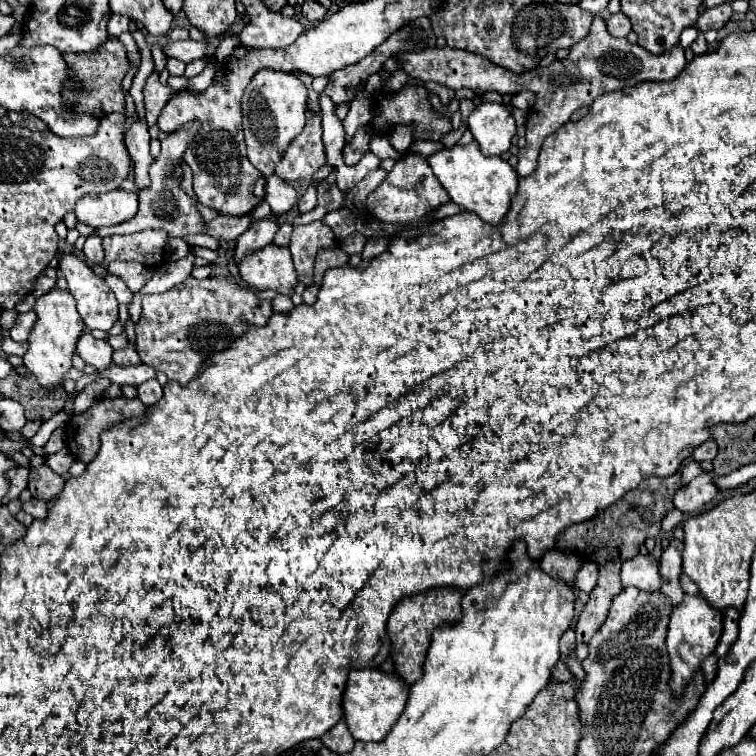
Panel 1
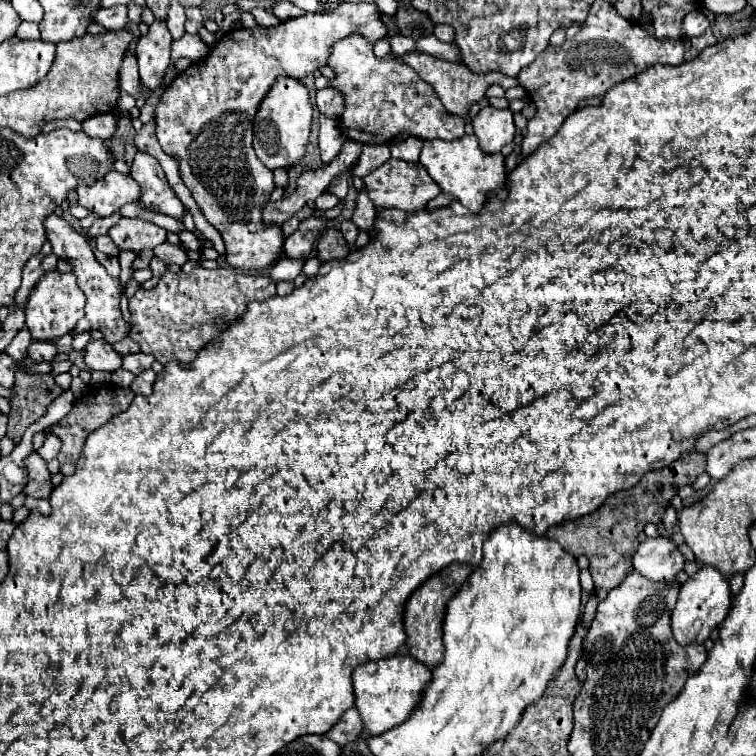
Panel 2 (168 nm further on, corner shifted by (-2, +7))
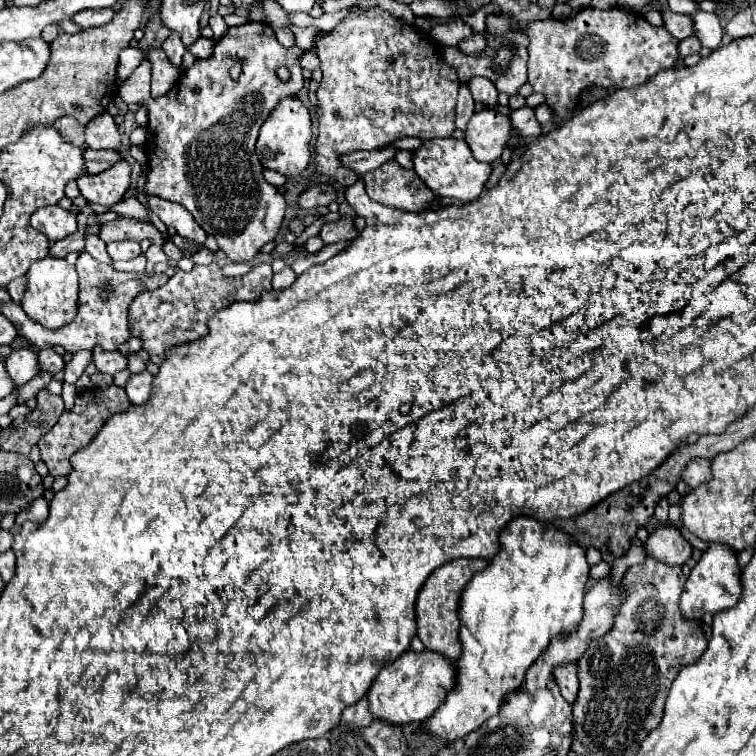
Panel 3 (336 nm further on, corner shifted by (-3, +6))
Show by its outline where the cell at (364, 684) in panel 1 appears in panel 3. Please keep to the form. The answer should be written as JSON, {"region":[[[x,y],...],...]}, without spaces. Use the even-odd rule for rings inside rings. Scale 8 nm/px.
{"region":[[[406,651],[390,667],[384,667],[376,675],[372,687],[366,693],[366,699],[370,703],[370,715],[374,719],[382,719],[394,725],[406,725],[428,719],[438,709],[450,687],[454,687],[452,661],[432,651],[422,651],[422,653]]]}

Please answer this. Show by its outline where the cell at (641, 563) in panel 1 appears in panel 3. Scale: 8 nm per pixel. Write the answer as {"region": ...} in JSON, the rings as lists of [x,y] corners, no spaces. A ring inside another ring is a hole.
{"region":[[[658,527],[644,543],[648,557],[666,565],[684,565],[692,555],[692,545],[676,527]]]}

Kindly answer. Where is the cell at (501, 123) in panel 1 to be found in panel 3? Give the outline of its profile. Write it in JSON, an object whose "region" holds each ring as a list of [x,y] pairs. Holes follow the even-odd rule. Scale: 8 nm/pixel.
{"region":[[[482,109],[472,115],[466,129],[466,143],[476,161],[492,163],[500,159],[504,147],[512,139],[510,119],[496,109]]]}

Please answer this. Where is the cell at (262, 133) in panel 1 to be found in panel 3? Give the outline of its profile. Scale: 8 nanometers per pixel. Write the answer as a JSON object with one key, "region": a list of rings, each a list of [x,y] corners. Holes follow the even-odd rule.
{"region":[[[284,97],[282,103],[270,113],[260,129],[256,141],[256,155],[264,169],[274,169],[286,177],[298,177],[310,161],[310,139],[312,139],[312,119],[306,105],[298,97]]]}

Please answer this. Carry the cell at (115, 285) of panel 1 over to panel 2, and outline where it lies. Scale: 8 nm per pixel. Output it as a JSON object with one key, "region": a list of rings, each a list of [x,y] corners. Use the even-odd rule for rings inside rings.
{"region":[[[97,248],[93,250],[95,252],[95,258],[105,266],[105,270],[111,274],[111,276],[119,276],[119,260],[115,256],[107,256],[103,252],[99,252]]]}

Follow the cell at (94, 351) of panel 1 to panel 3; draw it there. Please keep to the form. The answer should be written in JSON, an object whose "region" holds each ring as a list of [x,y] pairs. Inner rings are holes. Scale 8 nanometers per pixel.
{"region":[[[94,347],[92,359],[94,359],[94,365],[100,373],[114,375],[114,373],[126,369],[126,355],[122,355],[120,351],[106,351],[102,347]]]}

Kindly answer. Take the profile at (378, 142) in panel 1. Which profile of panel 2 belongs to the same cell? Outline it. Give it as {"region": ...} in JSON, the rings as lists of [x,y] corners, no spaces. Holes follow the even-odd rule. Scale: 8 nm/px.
{"region":[[[411,136],[401,144],[391,144],[389,146],[391,148],[391,156],[407,160],[407,162],[417,162],[419,160],[419,152],[421,152],[421,144],[423,144],[423,140]]]}

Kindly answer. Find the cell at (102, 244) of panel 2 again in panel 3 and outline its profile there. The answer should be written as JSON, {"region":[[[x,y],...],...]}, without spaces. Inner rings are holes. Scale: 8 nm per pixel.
{"region":[[[120,241],[120,243],[110,243],[108,253],[112,259],[128,261],[128,259],[138,257],[142,251],[140,251],[140,243],[136,243],[136,241]]]}

